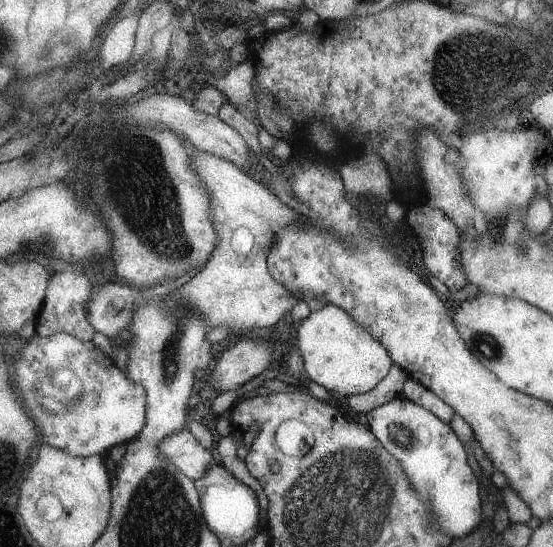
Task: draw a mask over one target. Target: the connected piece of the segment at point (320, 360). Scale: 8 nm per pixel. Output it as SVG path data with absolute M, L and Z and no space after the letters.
M333 304L323 305L299 322L296 346L310 381L336 396L351 397L368 392L386 376L392 366L391 356L384 346L372 338L372 334L364 330L364 326L360 326L347 311Z

